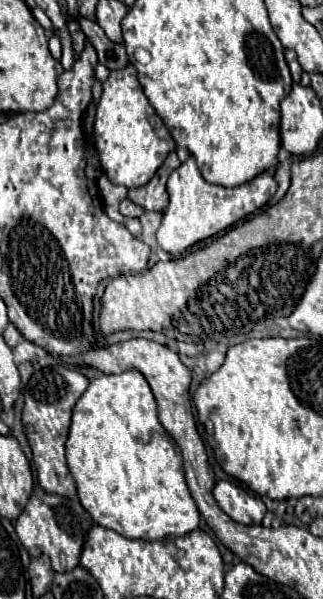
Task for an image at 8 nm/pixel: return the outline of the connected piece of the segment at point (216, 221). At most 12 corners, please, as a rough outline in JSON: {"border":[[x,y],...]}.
{"border":[[189,156],[167,180],[165,252],[227,230],[277,192],[265,170],[215,186]]}

